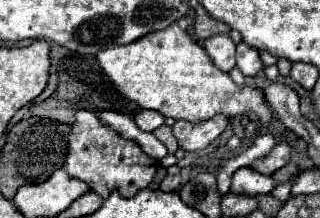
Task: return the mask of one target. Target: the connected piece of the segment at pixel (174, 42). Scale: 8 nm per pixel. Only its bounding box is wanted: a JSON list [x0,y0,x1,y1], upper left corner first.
[96,24,272,126]

